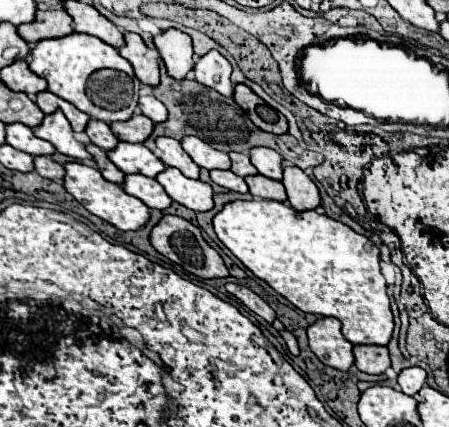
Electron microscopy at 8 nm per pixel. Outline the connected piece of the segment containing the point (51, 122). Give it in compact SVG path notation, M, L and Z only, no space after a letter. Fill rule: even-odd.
M55 113L55 115L47 115L43 119L43 123L39 127L33 129L33 133L39 137L39 139L45 139L49 143L55 145L55 149L71 159L77 159L77 161L85 161L85 159L93 159L85 145L79 143L73 135L73 129L69 125L69 121L65 119L63 113Z

